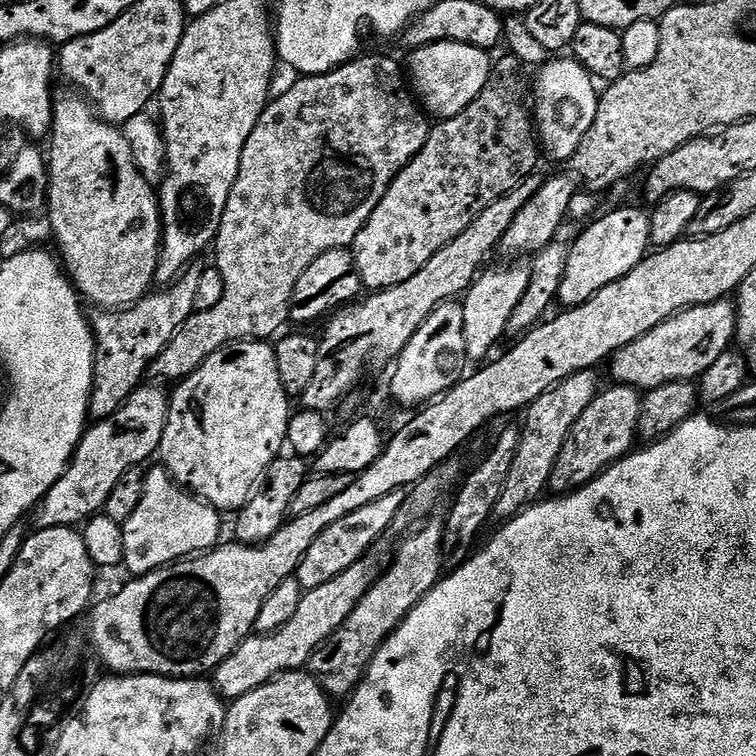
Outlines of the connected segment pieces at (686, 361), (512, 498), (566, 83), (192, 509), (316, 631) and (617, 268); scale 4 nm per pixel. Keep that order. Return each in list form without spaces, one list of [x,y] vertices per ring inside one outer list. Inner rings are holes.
[[[728,298],[687,308],[654,326],[650,334],[642,334],[638,342],[630,342],[630,346],[613,354],[610,361],[613,381],[641,390],[651,390],[679,380],[699,381],[704,372],[710,370],[710,366],[714,366],[714,362],[718,362],[718,358],[733,347],[737,315],[735,303]]]
[[[595,371],[579,372],[566,378],[558,386],[546,390],[546,394],[542,394],[542,398],[535,400],[523,413],[524,424],[522,423],[520,428],[518,450],[514,454],[514,462],[510,462],[510,474],[506,474],[506,486],[502,486],[502,494],[498,494],[498,502],[494,509],[497,521],[513,520],[537,497],[548,492],[554,462],[558,462],[562,446],[566,446],[568,437],[572,435],[574,422],[582,418],[582,410],[586,410],[586,406],[590,406],[596,393],[601,391],[602,383],[600,384],[596,375]]]
[[[552,58],[541,64],[534,80],[534,127],[538,144],[552,160],[571,161],[574,150],[586,138],[586,130],[594,126],[600,105],[597,81],[582,65],[571,58]],[[597,87],[597,88],[596,88]],[[536,100],[536,108],[535,108]]]
[[[149,467],[144,478],[142,502],[138,510],[130,514],[124,526],[126,554],[123,567],[128,568],[128,576],[145,576],[177,560],[187,560],[197,554],[211,552],[221,543],[221,513],[211,504],[205,504],[193,493],[183,489],[168,474],[167,468]]]
[[[388,538],[377,540],[362,559],[350,566],[350,570],[342,570],[338,578],[330,578],[330,582],[322,582],[322,586],[307,589],[302,602],[298,602],[298,611],[294,613],[294,618],[290,618],[290,622],[286,622],[286,626],[244,639],[230,654],[230,658],[223,660],[216,668],[214,687],[220,693],[220,699],[225,702],[237,700],[286,672],[307,669],[308,659],[339,630],[346,618],[350,618],[354,606],[358,606],[366,590],[378,580],[393,552],[394,544]]]
[[[620,208],[617,212],[608,212],[604,217],[593,219],[576,244],[570,247],[570,258],[566,266],[566,274],[562,278],[562,286],[558,297],[559,303],[565,309],[586,302],[602,286],[610,286],[610,282],[618,282],[630,270],[642,262],[650,245],[649,213],[640,208]]]

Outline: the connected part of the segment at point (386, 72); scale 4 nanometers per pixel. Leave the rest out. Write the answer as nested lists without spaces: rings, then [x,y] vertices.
[[[357,55],[348,63],[341,64],[334,71],[325,72],[323,76],[305,76],[297,79],[297,84],[290,85],[277,100],[275,97],[265,106],[262,118],[258,118],[258,126],[254,126],[254,134],[250,134],[250,138],[246,138],[246,150],[242,150],[240,173],[234,182],[234,190],[230,190],[230,198],[226,202],[226,210],[222,214],[222,222],[216,235],[214,267],[222,274],[222,282],[224,283],[222,302],[218,302],[218,306],[214,306],[210,310],[193,312],[190,319],[181,326],[176,336],[168,343],[166,350],[162,350],[162,354],[152,363],[150,372],[153,377],[156,375],[160,380],[179,382],[185,380],[190,374],[194,374],[194,370],[198,370],[198,366],[202,366],[202,362],[207,356],[227,348],[230,344],[245,340],[264,342],[275,337],[281,331],[279,328],[284,323],[286,325],[289,323],[294,286],[298,286],[298,278],[302,278],[306,266],[310,266],[310,262],[314,262],[314,258],[322,258],[322,254],[326,254],[330,250],[351,246],[358,230],[362,230],[362,226],[366,226],[370,214],[374,214],[378,202],[382,202],[386,190],[392,184],[392,179],[422,150],[430,131],[430,120],[422,111],[421,105],[414,99],[413,93],[406,83],[401,61],[399,64],[398,61],[391,60],[388,56],[364,55]]]

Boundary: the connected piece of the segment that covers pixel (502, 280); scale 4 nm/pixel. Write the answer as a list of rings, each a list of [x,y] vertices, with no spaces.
[[[520,262],[512,263],[516,264],[510,265],[509,268],[489,267],[487,270],[481,271],[480,275],[476,277],[476,281],[472,283],[472,287],[463,297],[465,354],[469,361],[487,361],[497,351],[496,343],[502,338],[505,339],[510,314],[514,314],[514,306],[518,306],[518,301],[521,300],[522,294],[526,290],[526,282],[530,282],[527,267]]]

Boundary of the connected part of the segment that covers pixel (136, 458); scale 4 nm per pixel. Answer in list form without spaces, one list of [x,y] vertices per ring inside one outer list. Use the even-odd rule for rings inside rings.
[[[148,387],[135,388],[128,401],[110,418],[95,421],[85,431],[72,455],[72,463],[35,509],[37,529],[71,528],[97,515],[122,474],[147,465],[147,460],[159,453],[164,427],[168,424],[170,396],[160,388]]]

